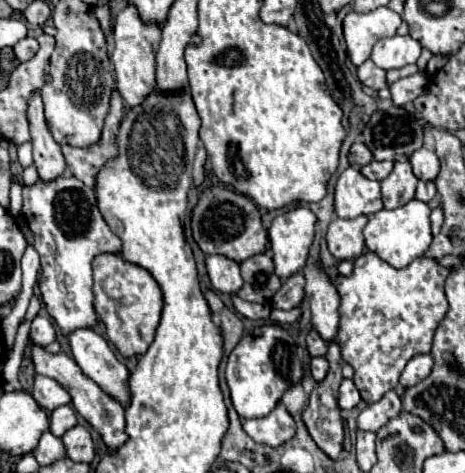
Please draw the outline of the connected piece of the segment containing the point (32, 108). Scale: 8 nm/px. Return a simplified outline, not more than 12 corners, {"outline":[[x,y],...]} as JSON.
{"outline":[[40,91],[28,113],[34,165],[50,181],[66,171],[60,145],[48,131]]}

